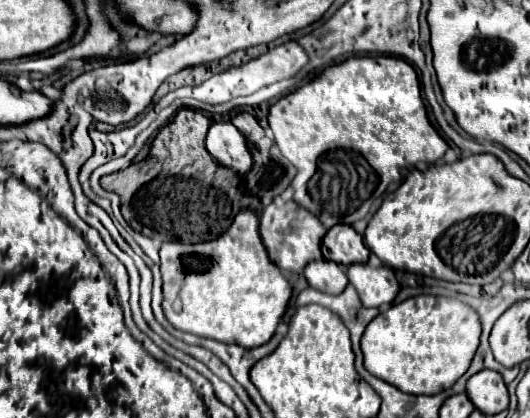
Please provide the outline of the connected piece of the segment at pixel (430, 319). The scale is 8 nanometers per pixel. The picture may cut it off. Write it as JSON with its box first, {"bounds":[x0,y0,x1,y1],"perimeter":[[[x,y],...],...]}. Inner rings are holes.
{"bounds":[363,296,479,394],"perimeter":[[[415,296],[375,316],[363,332],[363,366],[405,394],[437,394],[455,384],[469,368],[479,344],[477,312],[457,298]]]}

